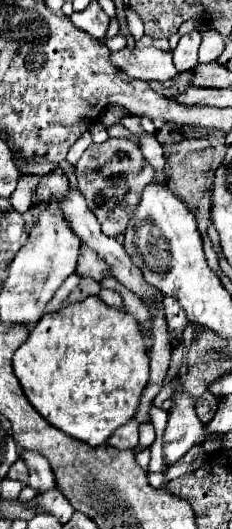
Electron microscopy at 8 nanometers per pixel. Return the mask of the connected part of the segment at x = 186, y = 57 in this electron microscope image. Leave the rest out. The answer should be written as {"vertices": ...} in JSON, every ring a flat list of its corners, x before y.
{"vertices":[[192,30,190,34,182,36,176,50,172,52,174,54,174,66,178,66,180,72,186,72,186,70,192,70,196,64,198,64,198,46,200,46,200,32,198,30]]}

